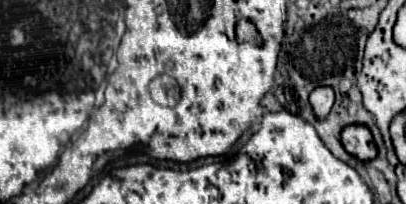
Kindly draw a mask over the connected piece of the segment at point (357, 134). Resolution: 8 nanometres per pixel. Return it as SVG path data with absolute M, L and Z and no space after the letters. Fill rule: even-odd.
M352 124L342 130L342 146L346 148L348 154L352 154L354 158L358 158L362 162L372 160L378 154L372 132L360 124Z

